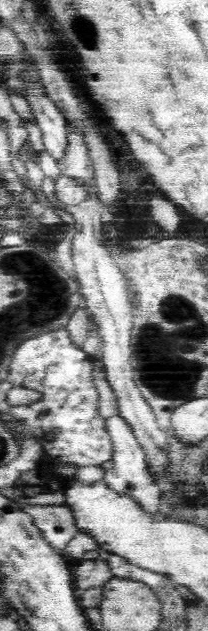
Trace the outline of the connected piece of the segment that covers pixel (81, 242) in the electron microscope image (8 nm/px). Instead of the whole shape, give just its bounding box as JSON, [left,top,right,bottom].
[57,131,170,484]

